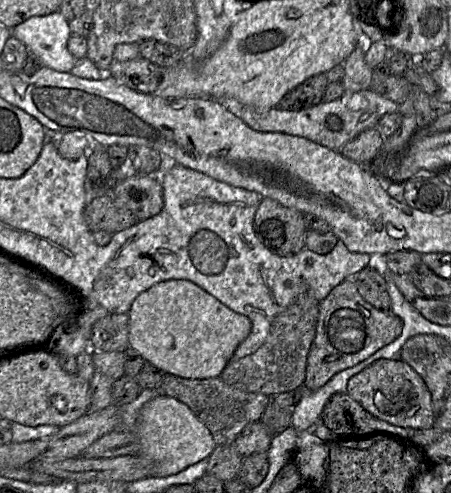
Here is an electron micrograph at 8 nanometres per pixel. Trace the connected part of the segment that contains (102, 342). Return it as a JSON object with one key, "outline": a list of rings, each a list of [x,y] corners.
{"outline":[[[110,313],[98,320],[91,334],[92,352],[124,351],[129,348],[129,314]]]}

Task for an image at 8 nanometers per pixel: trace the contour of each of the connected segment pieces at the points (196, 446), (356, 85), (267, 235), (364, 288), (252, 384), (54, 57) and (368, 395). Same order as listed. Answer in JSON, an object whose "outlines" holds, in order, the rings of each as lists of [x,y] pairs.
{"outlines":[[[[158,394],[142,406],[135,431],[140,442],[139,455],[152,462],[151,477],[176,474],[209,458],[216,447],[210,431],[193,411],[183,402],[164,394]]],[[[357,46],[344,62],[345,71],[342,84],[345,92],[370,89],[373,69],[365,61],[365,47]]],[[[263,198],[254,216],[254,232],[271,253],[290,257],[305,248],[304,215],[276,200]]],[[[366,267],[355,277],[358,292],[365,301],[383,311],[391,309],[391,298],[385,277],[375,267]]],[[[312,291],[300,293],[293,302],[277,315],[264,344],[253,354],[237,361],[229,361],[220,378],[230,386],[245,392],[273,397],[302,387],[305,380],[308,350],[315,338],[320,302]]],[[[59,11],[33,16],[11,29],[11,35],[22,41],[42,62],[58,72],[70,72],[75,58],[67,48],[71,35],[69,21]]],[[[403,360],[375,361],[348,380],[346,393],[376,419],[414,430],[434,426],[431,393],[422,377]]]]}

